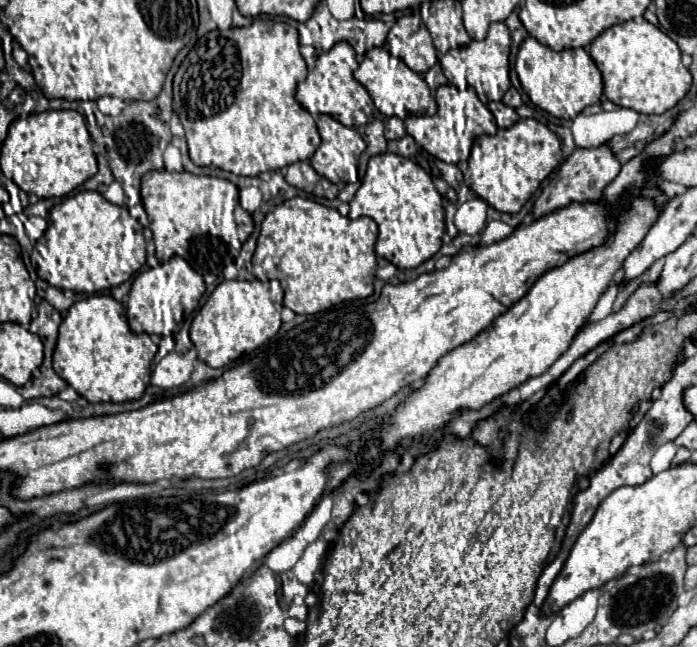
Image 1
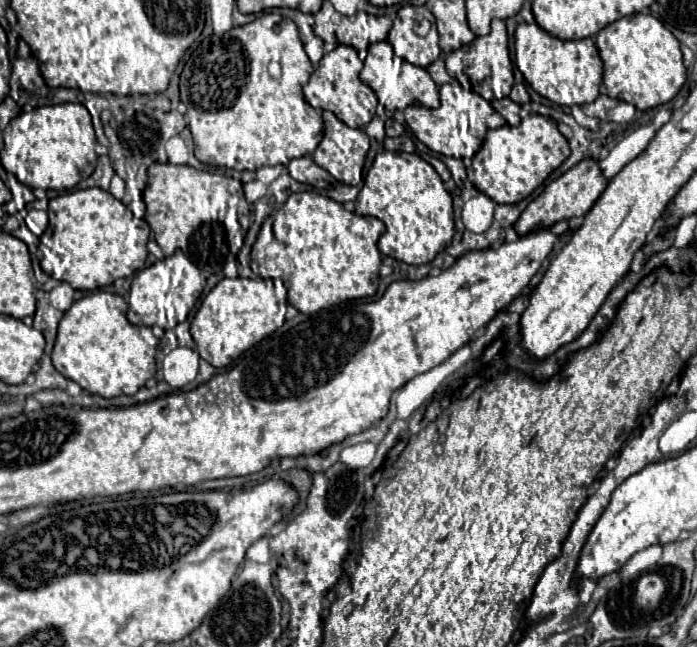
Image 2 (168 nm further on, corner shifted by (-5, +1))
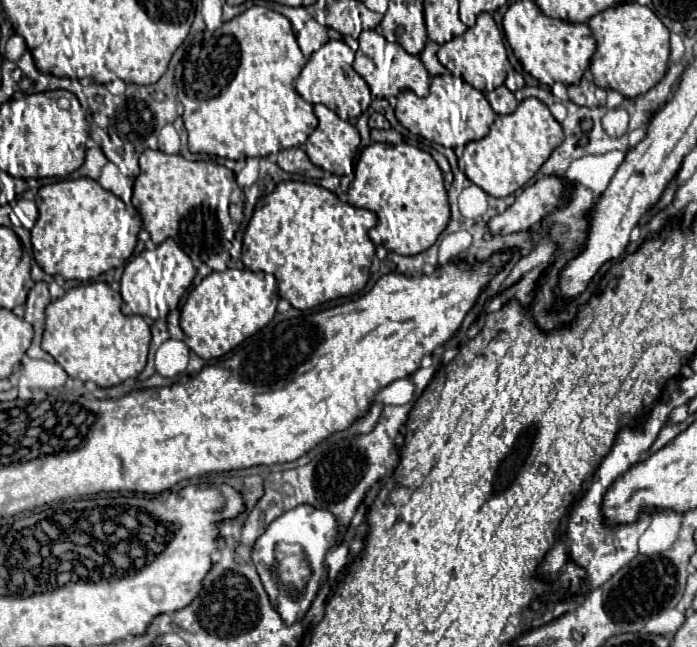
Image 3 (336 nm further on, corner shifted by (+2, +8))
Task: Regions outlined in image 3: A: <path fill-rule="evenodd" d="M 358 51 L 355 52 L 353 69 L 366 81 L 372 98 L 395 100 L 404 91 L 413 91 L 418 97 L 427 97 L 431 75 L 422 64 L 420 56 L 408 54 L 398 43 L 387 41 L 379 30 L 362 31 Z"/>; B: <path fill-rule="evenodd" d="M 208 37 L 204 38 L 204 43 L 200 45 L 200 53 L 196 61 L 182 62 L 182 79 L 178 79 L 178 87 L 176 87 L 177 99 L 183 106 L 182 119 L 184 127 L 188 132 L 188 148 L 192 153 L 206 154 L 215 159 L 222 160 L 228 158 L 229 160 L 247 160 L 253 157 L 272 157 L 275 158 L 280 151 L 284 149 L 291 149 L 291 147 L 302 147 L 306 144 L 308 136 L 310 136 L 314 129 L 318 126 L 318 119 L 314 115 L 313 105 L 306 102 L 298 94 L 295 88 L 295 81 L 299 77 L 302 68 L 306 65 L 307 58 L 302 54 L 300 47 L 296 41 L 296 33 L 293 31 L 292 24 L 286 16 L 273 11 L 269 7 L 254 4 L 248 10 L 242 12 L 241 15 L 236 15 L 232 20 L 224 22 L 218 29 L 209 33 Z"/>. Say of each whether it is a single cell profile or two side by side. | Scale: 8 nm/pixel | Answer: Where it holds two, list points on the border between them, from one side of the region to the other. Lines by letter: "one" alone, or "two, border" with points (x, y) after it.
A: one
B: one

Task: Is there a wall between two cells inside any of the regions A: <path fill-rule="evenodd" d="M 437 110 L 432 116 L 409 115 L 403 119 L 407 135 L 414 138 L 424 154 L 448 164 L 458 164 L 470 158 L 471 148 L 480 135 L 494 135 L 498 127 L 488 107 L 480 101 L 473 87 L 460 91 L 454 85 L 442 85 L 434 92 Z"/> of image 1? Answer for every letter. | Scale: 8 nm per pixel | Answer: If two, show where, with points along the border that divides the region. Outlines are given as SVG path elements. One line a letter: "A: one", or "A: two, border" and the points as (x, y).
A: one

